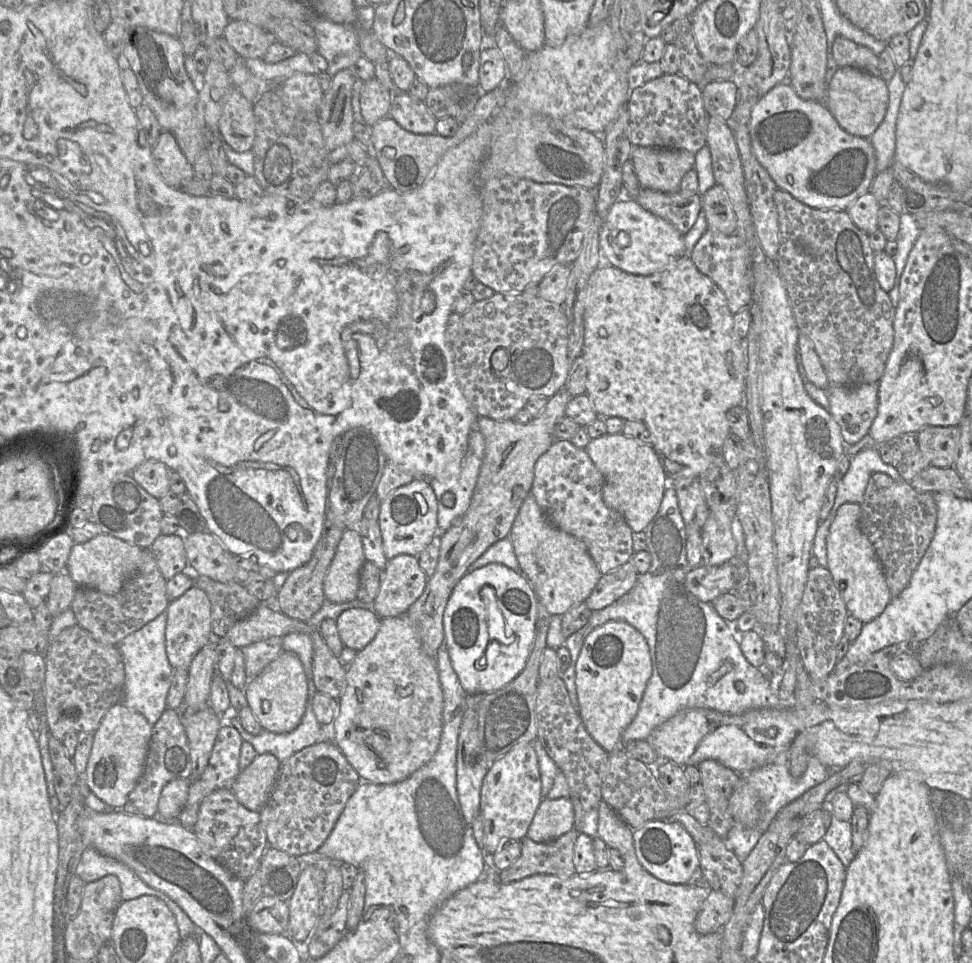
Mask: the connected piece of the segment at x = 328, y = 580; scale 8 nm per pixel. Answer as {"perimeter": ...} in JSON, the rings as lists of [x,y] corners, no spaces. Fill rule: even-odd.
{"perimeter":[[[347,528],[324,579],[326,600],[333,603],[344,603],[356,599],[360,573],[365,561],[359,531],[356,528]]]}

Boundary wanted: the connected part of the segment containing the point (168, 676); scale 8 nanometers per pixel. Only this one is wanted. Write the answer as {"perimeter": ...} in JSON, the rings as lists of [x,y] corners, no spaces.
{"perimeter":[[[165,610],[117,644],[123,659],[125,672],[122,703],[127,708],[141,713],[152,726],[167,708],[166,698],[173,675],[173,667],[166,653],[166,625],[167,613]]]}

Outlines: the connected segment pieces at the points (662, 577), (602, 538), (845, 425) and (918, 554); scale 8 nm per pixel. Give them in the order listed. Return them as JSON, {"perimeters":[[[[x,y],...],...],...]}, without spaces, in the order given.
{"perimeters":[[[[672,486],[665,489],[657,514],[643,532],[646,534],[647,550],[652,558],[650,568],[640,574],[634,586],[614,603],[592,612],[584,625],[589,625],[589,631],[584,638],[586,639],[590,632],[607,622],[625,621],[643,635],[649,647],[652,675],[635,718],[623,731],[623,745],[630,741],[647,740],[657,727],[687,709],[703,708],[733,715],[763,708],[790,709],[790,704],[781,702],[778,694],[772,691],[765,670],[752,666],[744,657],[733,623],[723,619],[712,603],[699,600],[686,588],[685,578],[693,567],[687,561],[687,530]]],[[[557,440],[534,466],[531,494],[552,524],[583,541],[601,574],[630,561],[633,531],[624,518],[607,507],[602,498],[604,478],[583,448]]],[[[862,384],[858,386],[829,386],[826,390],[829,399],[829,413],[840,427],[841,436],[846,444],[858,443],[870,430],[877,415],[878,384]]],[[[876,472],[869,479],[860,506],[860,529],[873,545],[891,596],[896,597],[908,585],[933,539],[937,521],[933,493],[916,491],[909,482],[895,481],[885,473]]]]}

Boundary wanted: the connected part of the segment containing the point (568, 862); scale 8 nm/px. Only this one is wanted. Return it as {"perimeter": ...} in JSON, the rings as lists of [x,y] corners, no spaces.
{"perimeter":[[[580,830],[569,832],[550,842],[536,842],[526,836],[520,857],[501,871],[500,881],[512,883],[536,874],[571,877],[576,873],[573,863],[574,846]]]}

